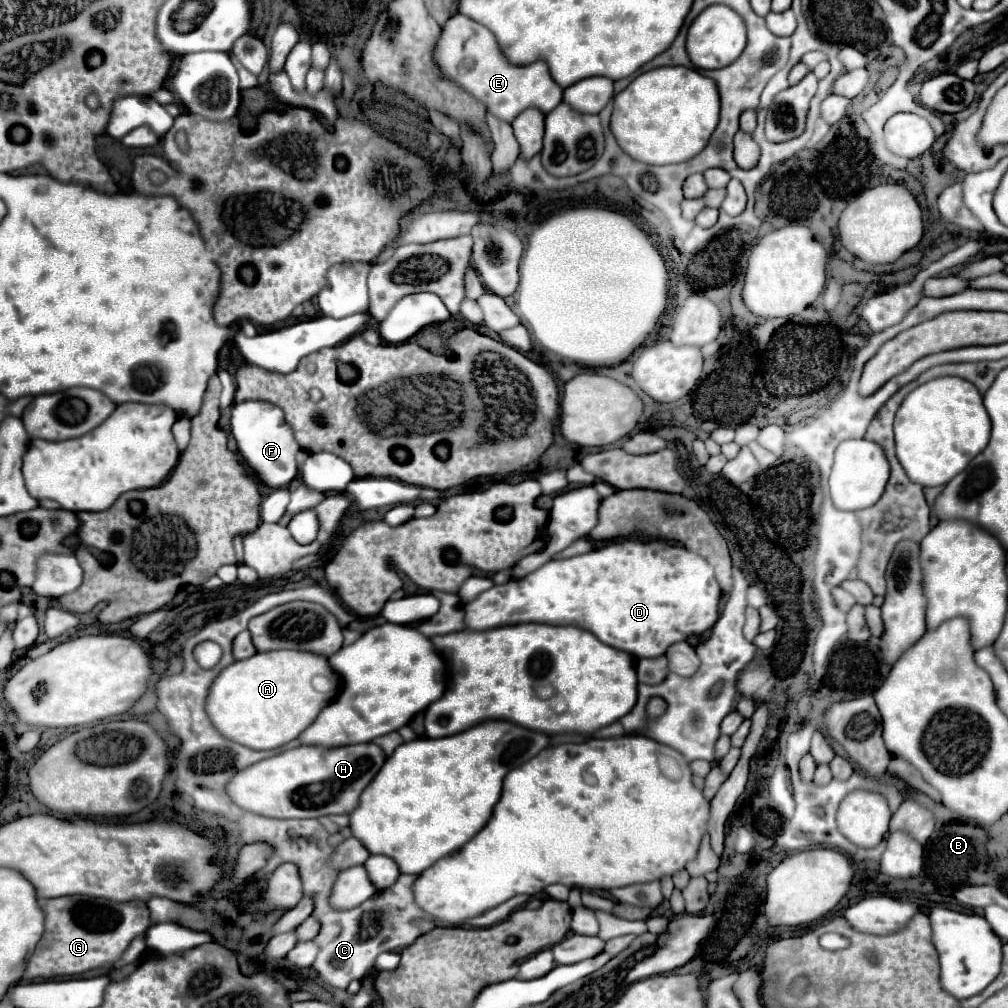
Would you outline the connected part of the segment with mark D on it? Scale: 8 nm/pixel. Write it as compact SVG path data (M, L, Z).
M624 539L584 555L548 561L524 579L494 585L466 603L466 629L548 623L580 625L600 641L636 657L660 657L674 643L696 643L718 621L720 585L712 565L662 539Z

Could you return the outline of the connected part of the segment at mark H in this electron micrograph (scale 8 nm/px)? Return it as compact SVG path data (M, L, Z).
M374 743L344 747L302 745L240 771L240 775L228 783L228 795L232 795L238 807L276 819L312 819L352 813L360 803L364 787L374 779L384 761L384 751Z

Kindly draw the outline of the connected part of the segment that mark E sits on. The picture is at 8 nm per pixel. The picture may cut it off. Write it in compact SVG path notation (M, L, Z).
M460 13L442 29L440 43L436 43L436 61L444 67L444 75L452 75L452 79L456 79L466 91L472 91L472 95L480 99L492 115L508 123L528 107L548 113L562 101L564 89L560 89L552 79L546 61L534 61L520 67L508 63L494 33Z

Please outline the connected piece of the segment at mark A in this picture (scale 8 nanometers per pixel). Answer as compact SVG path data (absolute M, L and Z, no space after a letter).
M308 651L256 653L250 659L232 663L218 675L208 695L208 715L212 715L212 723L216 723L218 731L224 733L224 737L228 739L260 751L276 749L296 739L308 725L312 725L318 713L336 699L338 691L340 677L330 667L326 655L316 655Z

